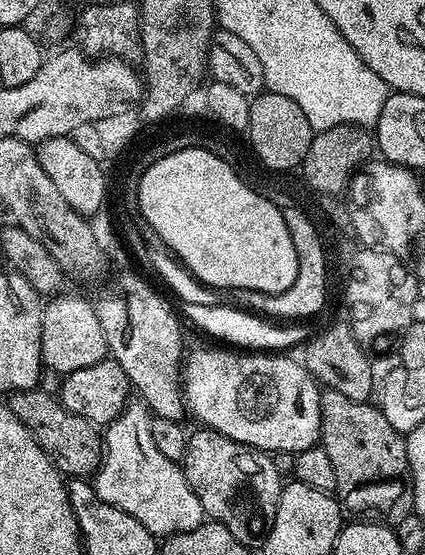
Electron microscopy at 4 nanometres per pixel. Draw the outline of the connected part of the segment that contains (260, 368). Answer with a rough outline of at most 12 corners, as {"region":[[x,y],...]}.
{"region":[[195,349],[185,409],[264,453],[320,440],[321,386],[291,355]]}

